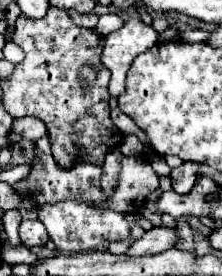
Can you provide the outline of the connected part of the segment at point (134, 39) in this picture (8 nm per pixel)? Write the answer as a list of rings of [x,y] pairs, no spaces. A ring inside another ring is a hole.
[[[129,18],[123,28],[111,32],[105,40],[101,62],[111,72],[109,94],[119,98],[125,92],[125,78],[133,60],[157,44],[157,32],[141,18]]]

